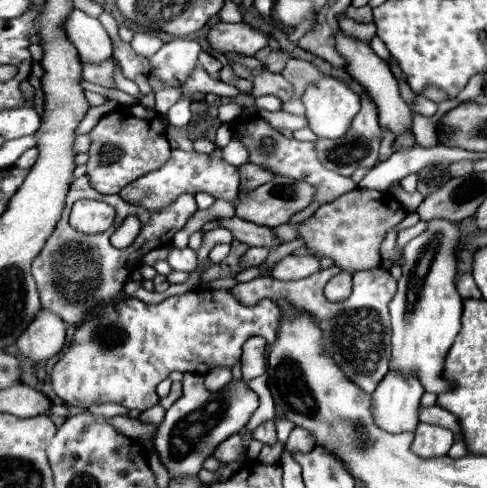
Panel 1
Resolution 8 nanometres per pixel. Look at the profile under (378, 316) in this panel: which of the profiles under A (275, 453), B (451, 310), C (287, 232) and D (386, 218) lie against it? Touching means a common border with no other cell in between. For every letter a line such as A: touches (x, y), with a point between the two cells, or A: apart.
A: apart
B: touches (390, 324)
C: apart
D: touches (352, 282)

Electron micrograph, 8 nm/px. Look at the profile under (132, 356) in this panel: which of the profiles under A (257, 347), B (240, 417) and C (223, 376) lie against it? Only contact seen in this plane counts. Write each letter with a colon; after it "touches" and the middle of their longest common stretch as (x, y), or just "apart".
A: touches (248, 338)
B: touches (195, 373)
C: touches (216, 367)

